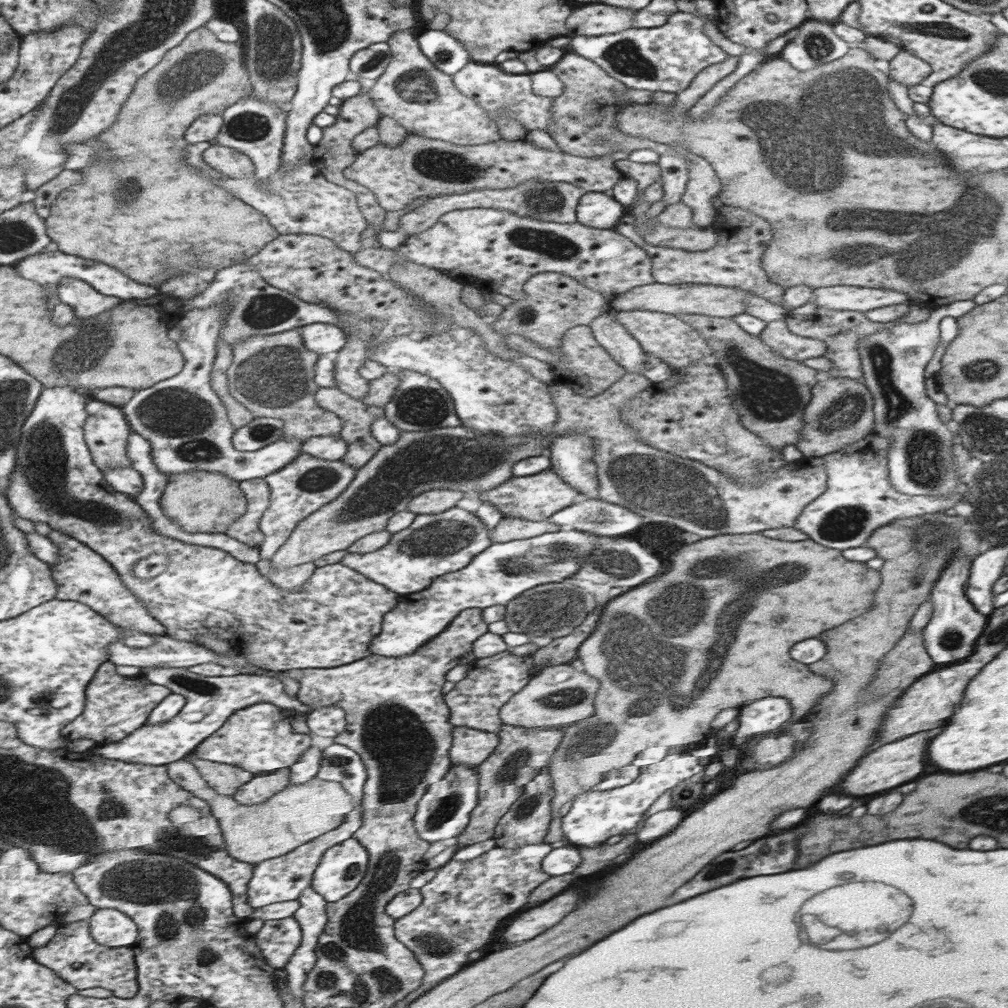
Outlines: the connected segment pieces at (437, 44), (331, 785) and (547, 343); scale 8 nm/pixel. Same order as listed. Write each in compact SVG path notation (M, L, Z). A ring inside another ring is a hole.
M424 29L418 32L417 40L428 60L448 75L457 74L472 62L465 45L445 30Z
M182 759L172 763L169 765L169 772L186 790L191 790L214 805L214 814L222 821L230 854L241 861L256 865L286 856L302 845L336 830L346 822L350 811L357 806L357 800L345 785L321 779L319 776L302 784L291 784L272 799L268 799L266 804L245 805L235 797L220 794L210 787L198 766L190 760Z
M560 272L538 273L529 278L524 289L526 293L524 299L514 300L504 308L496 334L504 337L520 334L554 354L558 354L561 339L566 331L572 327L592 322L611 304L611 299L604 293L598 292L597 289L590 289L588 285L582 285L572 276L566 276Z

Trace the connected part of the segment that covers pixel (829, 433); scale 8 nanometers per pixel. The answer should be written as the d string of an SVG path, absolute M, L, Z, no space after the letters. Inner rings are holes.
M820 377L813 387L813 398L807 412L807 424L801 440L794 444L804 458L824 457L862 440L875 429L874 397L864 378Z

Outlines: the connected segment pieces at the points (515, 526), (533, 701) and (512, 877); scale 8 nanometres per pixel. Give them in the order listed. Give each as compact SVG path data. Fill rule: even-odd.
M503 516L497 526L490 532L490 541L506 543L514 540L530 539L558 530L560 530L560 527L547 520L531 521L518 517Z
M573 664L550 665L535 674L520 692L501 706L498 716L504 726L565 729L572 723L594 716L594 697L599 688L598 679L576 669Z
M550 843L526 844L518 848L495 846L484 855L469 861L450 859L450 866L444 864L438 870L438 878L434 878L419 890L423 902L409 914L398 918L398 941L402 940L406 948L412 950L422 967L426 970L425 983L414 992L414 1000L424 992L430 992L440 986L445 980L452 980L457 972L462 971L471 962L482 955L484 948L499 941L498 932L502 932L500 922L508 916L522 911L522 906L529 903L533 892L541 887L550 876L544 872L543 863L553 848ZM448 876L448 878L446 878ZM460 876L490 876L490 900L480 904L478 908L470 908L468 902L460 902L460 892L452 898L444 890L440 890L440 882L446 878L454 884ZM446 902L452 908L446 908Z

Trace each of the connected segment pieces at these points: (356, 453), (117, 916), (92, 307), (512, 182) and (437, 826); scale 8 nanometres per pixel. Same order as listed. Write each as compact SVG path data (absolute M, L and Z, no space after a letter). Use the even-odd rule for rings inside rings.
M346 396L346 443L348 450L343 459L352 469L365 466L380 450L381 444L372 437L372 425L380 415L385 415L384 408L364 405L361 401Z
M100 909L90 922L94 939L111 948L133 947L141 934L138 923L117 909Z
M58 277L57 300L66 304L74 304L79 319L97 318L106 312L115 310L123 299L108 296L94 288L87 280L74 277Z
M405 133L403 140L394 147L378 144L376 147L362 151L352 167L349 168L350 180L358 181L370 188L377 197L378 204L386 211L404 209L408 203L419 197L438 197L445 195L458 195L480 189L514 188L526 180L542 182L566 182L584 188L587 192L602 192L616 186L624 174L616 167L609 155L602 157L580 157L564 151L552 151L533 146L526 140L508 141L500 139L493 143L481 145L459 145Z
M453 765L440 782L428 787L424 796L419 800L418 832L422 832L422 840L429 844L460 836L466 827L470 826L470 819L473 818L473 811L476 804L480 802L480 777L477 775L475 767L466 765Z

